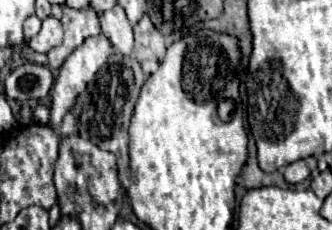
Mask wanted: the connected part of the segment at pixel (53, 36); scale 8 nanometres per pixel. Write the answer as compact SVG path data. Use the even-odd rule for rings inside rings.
M48 16L44 22L42 22L42 28L40 32L28 40L28 46L34 50L34 52L48 52L52 50L54 46L58 46L62 42L62 24L60 20Z

